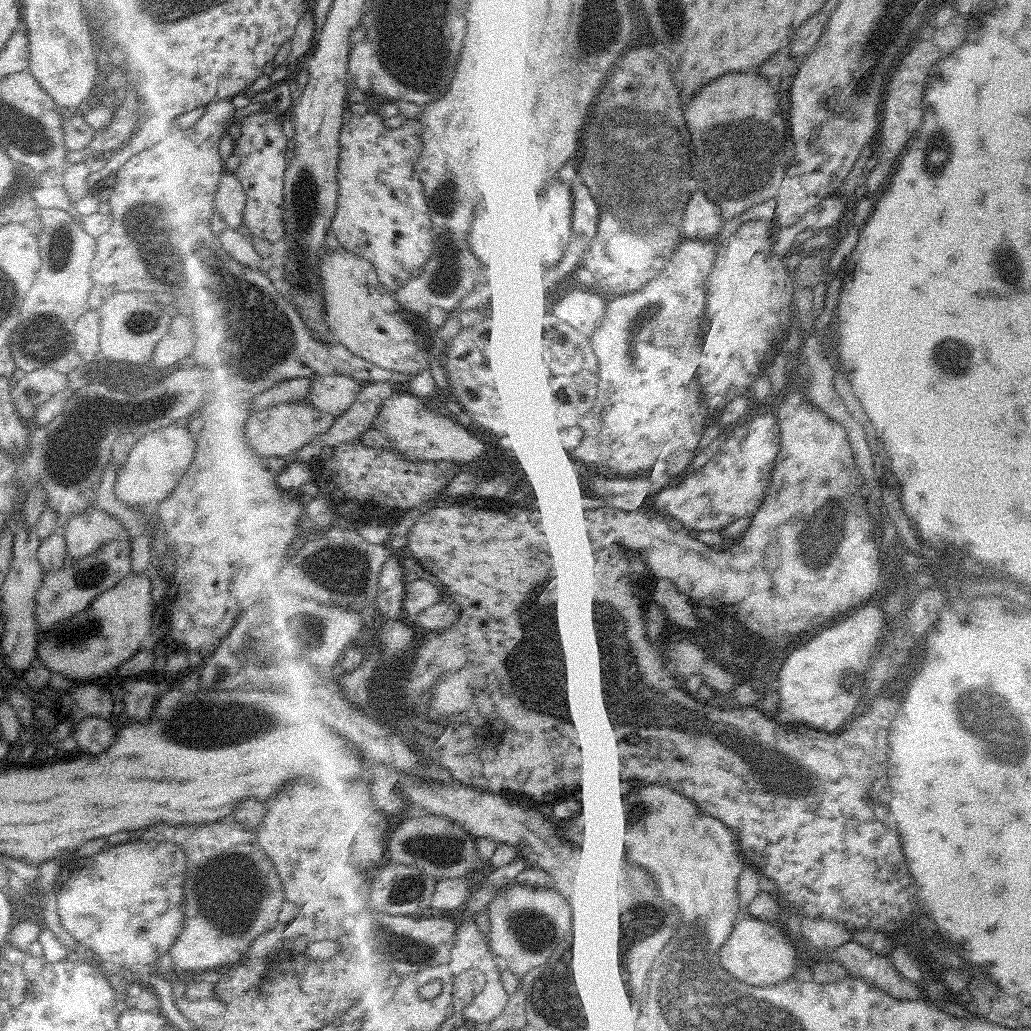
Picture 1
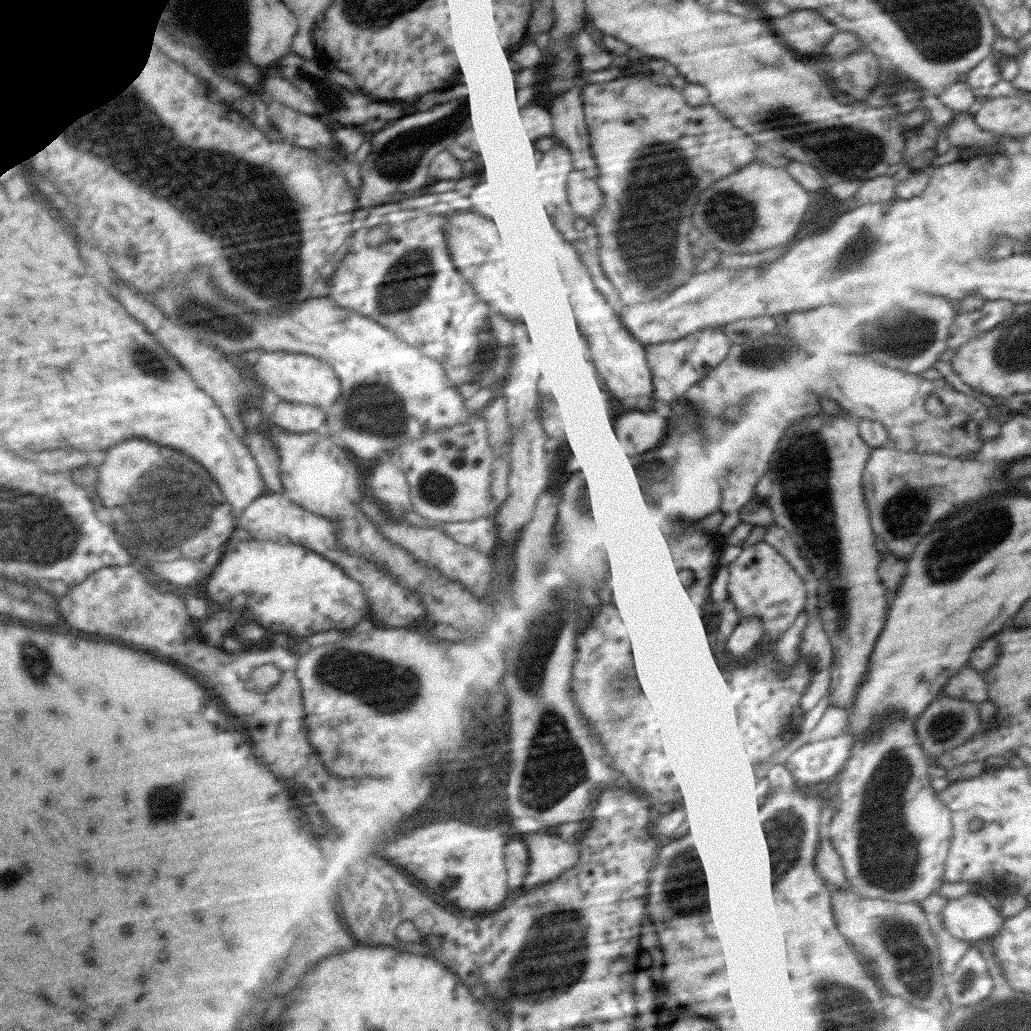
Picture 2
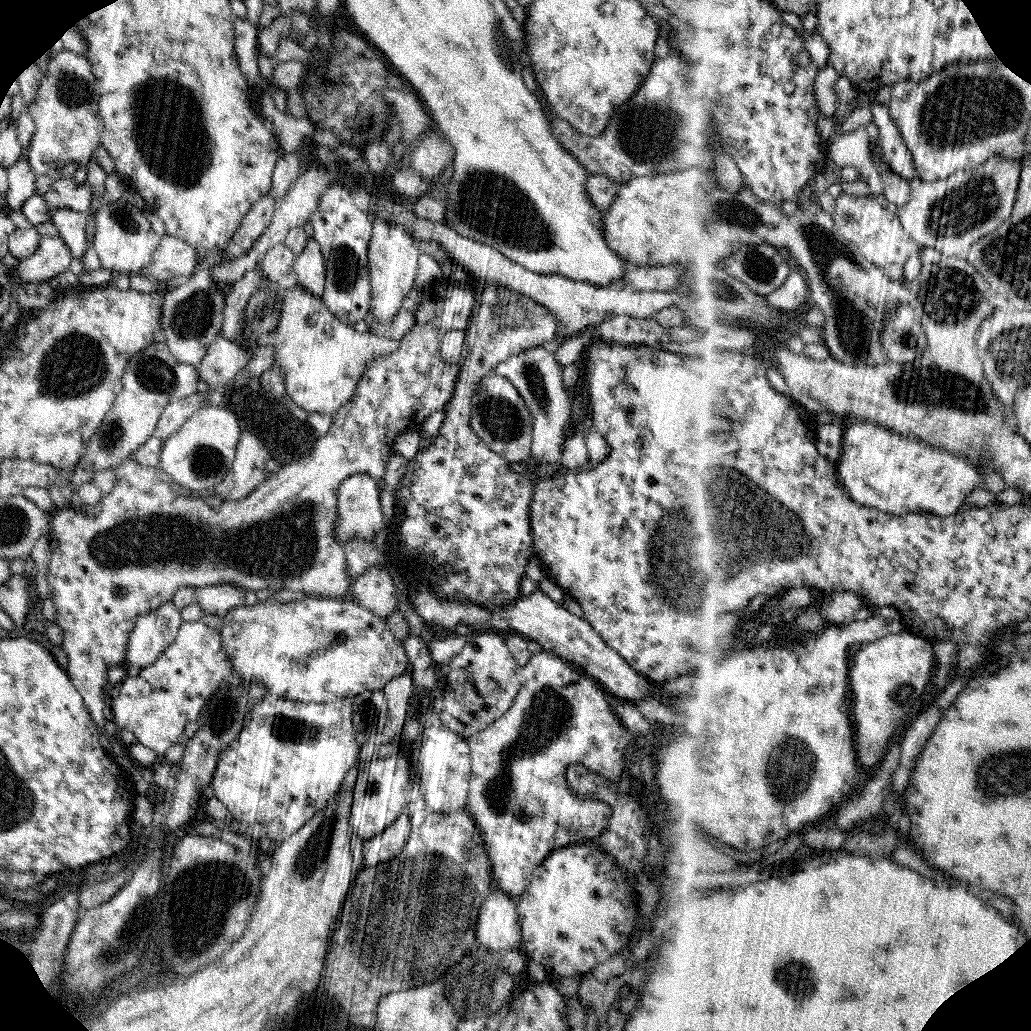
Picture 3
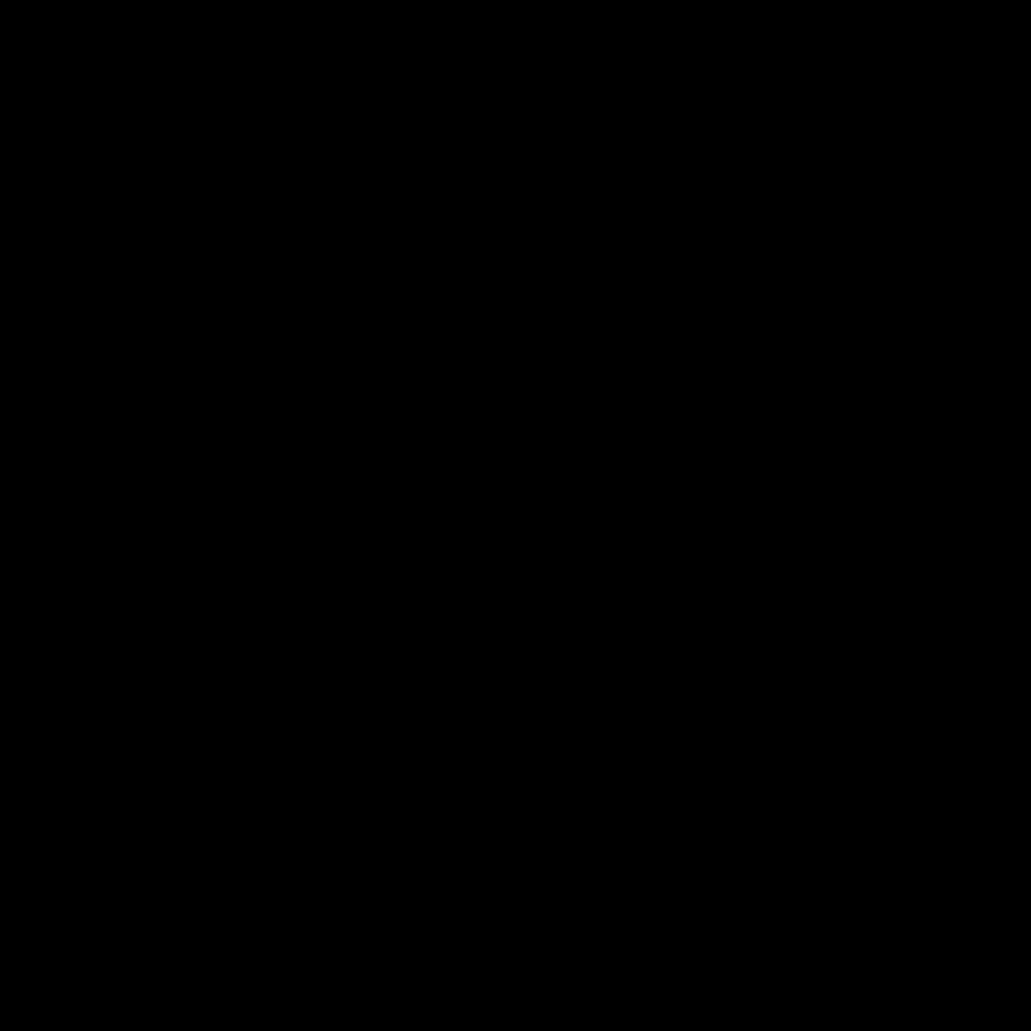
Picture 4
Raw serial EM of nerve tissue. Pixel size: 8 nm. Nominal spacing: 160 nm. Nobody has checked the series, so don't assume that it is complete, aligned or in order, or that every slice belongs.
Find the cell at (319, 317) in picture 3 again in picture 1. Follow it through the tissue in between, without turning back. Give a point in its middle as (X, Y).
(151, 471)

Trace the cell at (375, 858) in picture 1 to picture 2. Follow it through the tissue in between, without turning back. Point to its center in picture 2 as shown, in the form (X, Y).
(969, 684)

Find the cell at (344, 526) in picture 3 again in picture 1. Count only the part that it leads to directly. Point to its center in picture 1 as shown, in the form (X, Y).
(274, 433)

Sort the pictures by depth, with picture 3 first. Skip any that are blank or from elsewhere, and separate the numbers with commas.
3, 1, 2

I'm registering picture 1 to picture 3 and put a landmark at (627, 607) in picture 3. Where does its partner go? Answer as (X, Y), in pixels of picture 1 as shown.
(601, 538)

